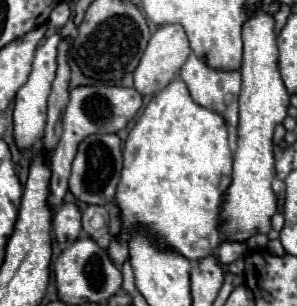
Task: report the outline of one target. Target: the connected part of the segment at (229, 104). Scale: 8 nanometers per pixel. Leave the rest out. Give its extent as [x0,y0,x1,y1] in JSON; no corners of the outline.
[179,54,241,128]

